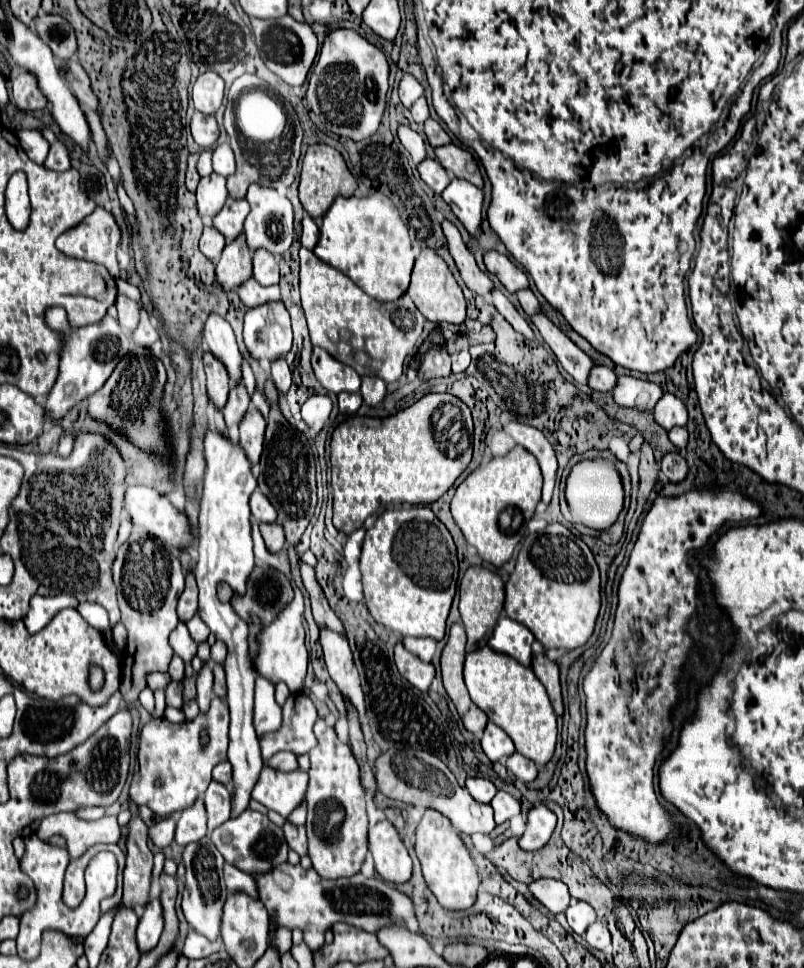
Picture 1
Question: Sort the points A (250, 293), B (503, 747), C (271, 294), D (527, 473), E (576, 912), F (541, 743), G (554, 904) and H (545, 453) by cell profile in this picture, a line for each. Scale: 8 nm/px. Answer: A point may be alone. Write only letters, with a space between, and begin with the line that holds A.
A C
B
D
E
F
G
H

